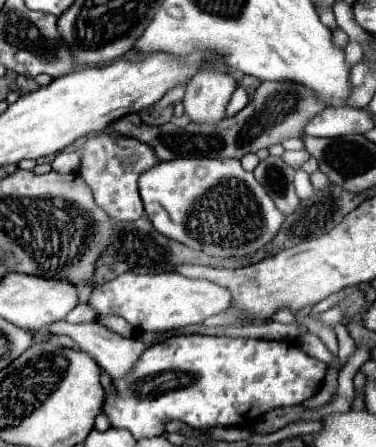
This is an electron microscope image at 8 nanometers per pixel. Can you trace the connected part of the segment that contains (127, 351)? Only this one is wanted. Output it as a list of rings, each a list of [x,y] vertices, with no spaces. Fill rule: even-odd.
[[[62,319],[62,321],[50,323],[46,329],[48,329],[48,333],[50,333],[50,335],[54,335],[54,337],[60,337],[60,335],[68,335],[68,337],[72,337],[72,339],[80,345],[80,349],[82,349],[82,351],[86,351],[90,357],[94,357],[94,359],[98,361],[98,365],[100,365],[100,367],[104,367],[104,369],[106,369],[106,373],[108,373],[112,379],[116,379],[116,377],[126,375],[126,373],[132,369],[132,365],[136,363],[136,359],[140,357],[140,353],[142,353],[146,347],[162,343],[174,335],[189,334],[189,330],[191,332],[191,328],[189,327],[191,326],[182,328],[175,333],[166,333],[150,345],[144,345],[144,343],[140,343],[140,341],[136,341],[136,339],[126,339],[126,337],[122,337],[122,335],[118,335],[118,333],[110,331],[108,327],[104,327],[104,325],[102,325],[102,323],[98,323],[98,321],[90,321],[90,323],[76,323],[76,325],[74,325],[74,323],[68,323],[68,321],[64,321],[64,319]]]

